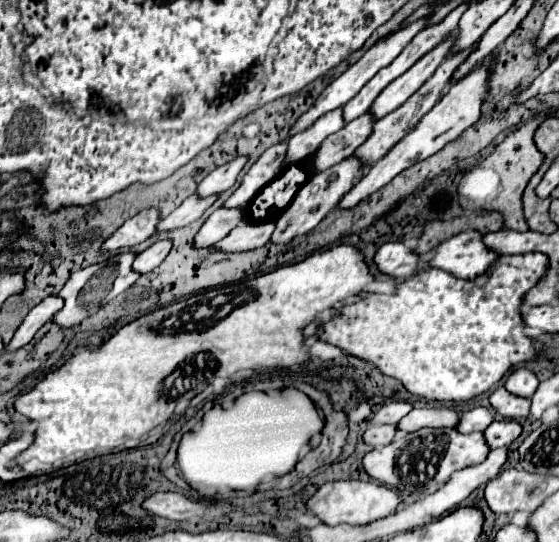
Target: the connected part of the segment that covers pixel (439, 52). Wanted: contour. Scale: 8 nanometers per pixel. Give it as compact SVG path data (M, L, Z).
M456 33L448 35L442 43L438 43L432 51L428 51L422 59L418 59L404 75L400 75L398 79L394 79L378 97L376 101L372 103L370 111L374 113L376 119L388 115L390 111L398 109L412 93L416 93L422 83L438 69L438 65L448 57L450 53L450 47L454 45L454 39L456 39Z

